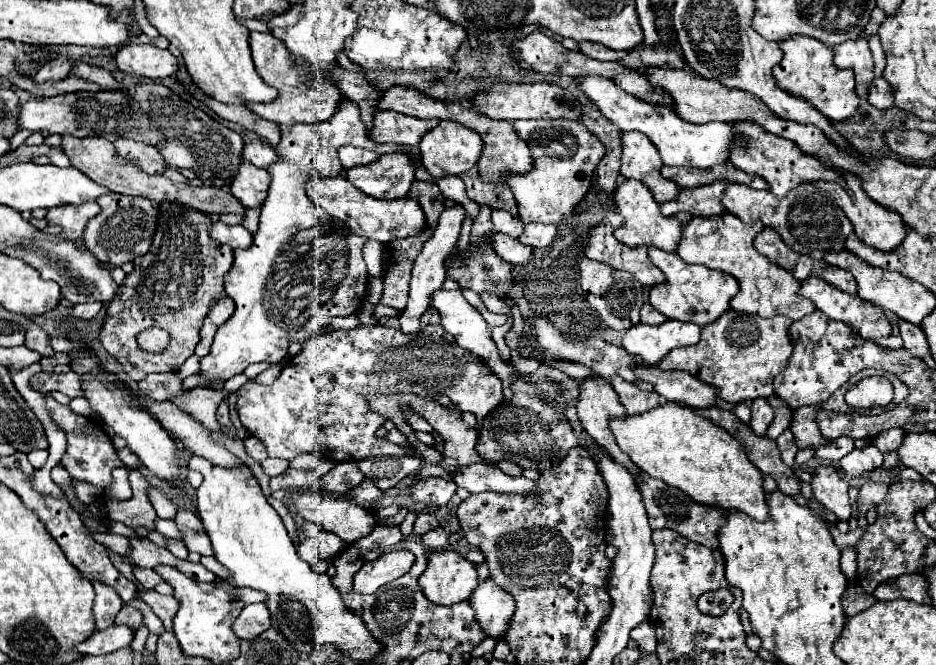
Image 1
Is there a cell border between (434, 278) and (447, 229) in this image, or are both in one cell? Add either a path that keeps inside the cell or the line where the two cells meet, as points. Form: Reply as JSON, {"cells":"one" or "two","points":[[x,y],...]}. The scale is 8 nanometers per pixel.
{"cells":"one","points":[[439,254]]}

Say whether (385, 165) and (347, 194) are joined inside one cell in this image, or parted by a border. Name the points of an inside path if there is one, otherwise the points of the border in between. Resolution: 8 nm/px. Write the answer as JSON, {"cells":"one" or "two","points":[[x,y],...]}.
{"cells":"two","points":[[344,176],[358,190],[374,198],[395,200],[405,198],[410,194]]}

